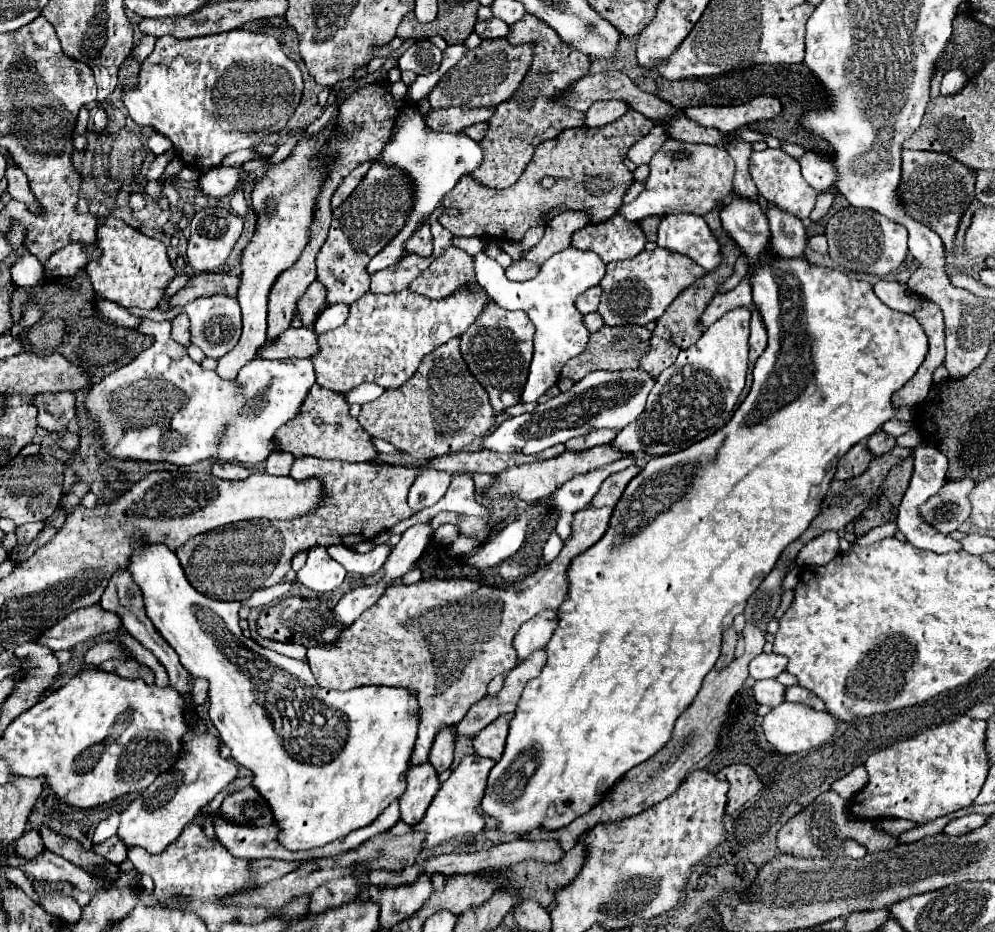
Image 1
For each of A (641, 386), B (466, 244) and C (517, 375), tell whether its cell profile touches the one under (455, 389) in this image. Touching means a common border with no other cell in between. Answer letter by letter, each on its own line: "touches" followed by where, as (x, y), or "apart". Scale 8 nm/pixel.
A: touches (490, 433)
B: apart
C: touches (475, 377)

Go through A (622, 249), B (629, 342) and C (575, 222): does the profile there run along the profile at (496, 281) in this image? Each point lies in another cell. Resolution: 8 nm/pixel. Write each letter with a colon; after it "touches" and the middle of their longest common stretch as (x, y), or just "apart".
A: touches (590, 250)
B: touches (576, 355)
C: touches (555, 253)

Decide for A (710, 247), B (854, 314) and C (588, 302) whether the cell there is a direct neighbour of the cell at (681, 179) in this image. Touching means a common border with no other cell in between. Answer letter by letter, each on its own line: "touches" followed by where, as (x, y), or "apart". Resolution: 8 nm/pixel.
A: touches (683, 212)
B: touches (722, 197)
C: apart

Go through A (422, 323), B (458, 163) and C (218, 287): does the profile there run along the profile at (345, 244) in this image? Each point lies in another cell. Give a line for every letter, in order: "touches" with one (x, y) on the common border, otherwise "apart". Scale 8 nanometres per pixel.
A: touches (359, 298)
B: touches (397, 169)
C: apart

